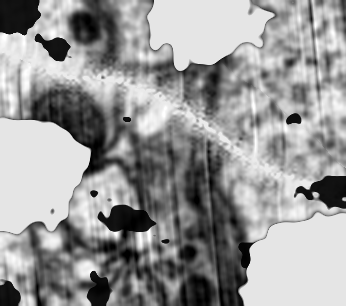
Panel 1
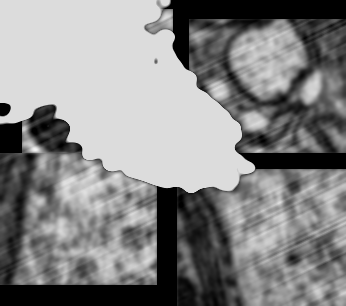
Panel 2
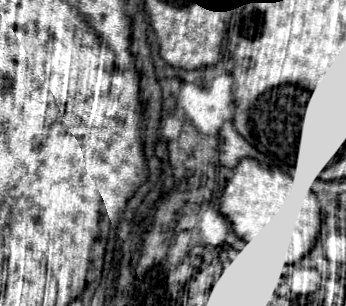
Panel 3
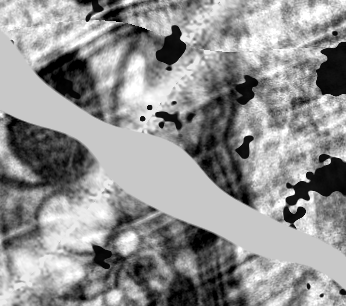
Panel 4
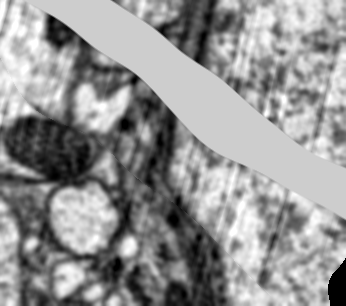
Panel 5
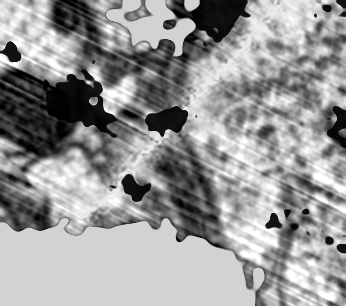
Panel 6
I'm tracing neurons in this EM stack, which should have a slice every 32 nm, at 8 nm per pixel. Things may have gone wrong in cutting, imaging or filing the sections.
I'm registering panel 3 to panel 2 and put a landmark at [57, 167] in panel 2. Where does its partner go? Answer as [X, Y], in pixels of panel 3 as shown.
[100, 48]

